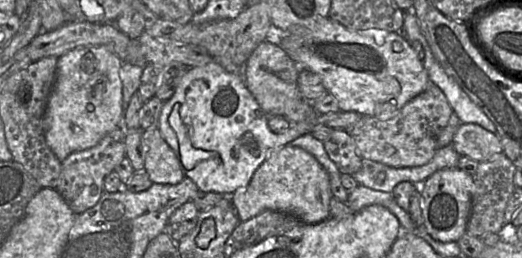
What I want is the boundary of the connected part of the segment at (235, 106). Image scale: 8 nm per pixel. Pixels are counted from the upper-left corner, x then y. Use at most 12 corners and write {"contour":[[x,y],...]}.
{"contour":[[194,66],[158,128],[185,177],[230,197],[274,150],[354,111],[273,133],[242,75]]}

